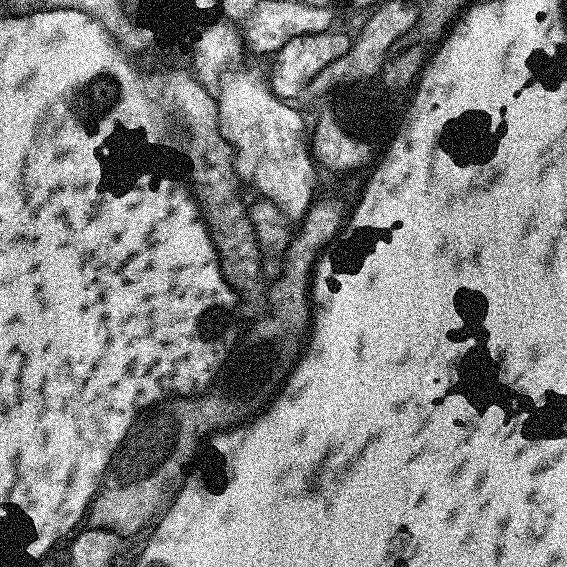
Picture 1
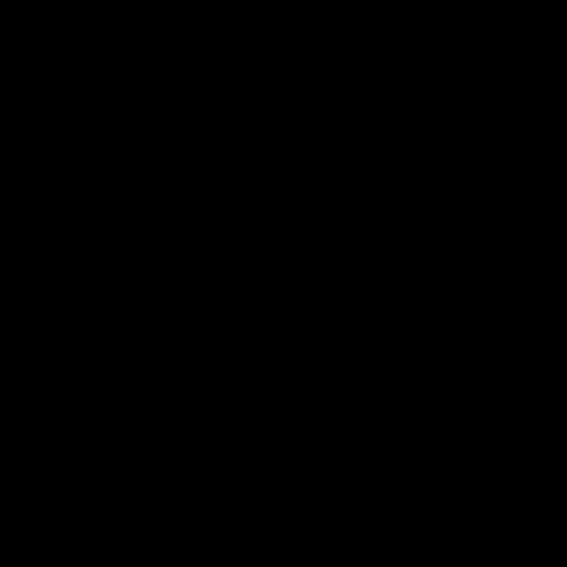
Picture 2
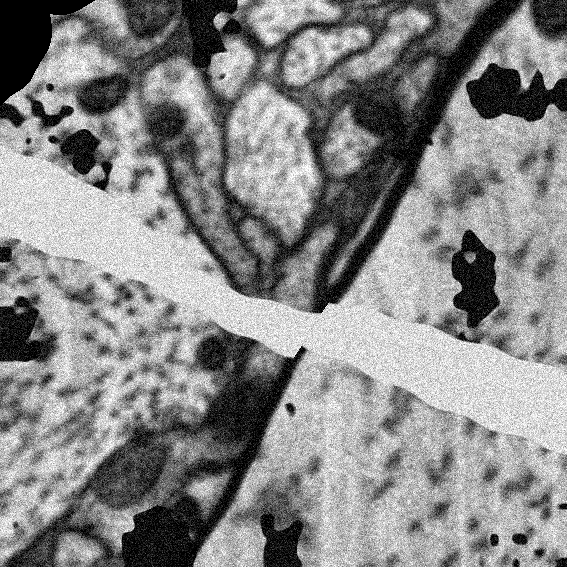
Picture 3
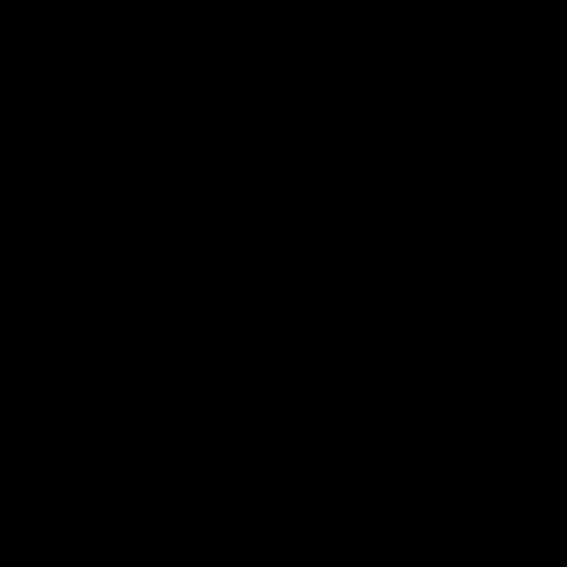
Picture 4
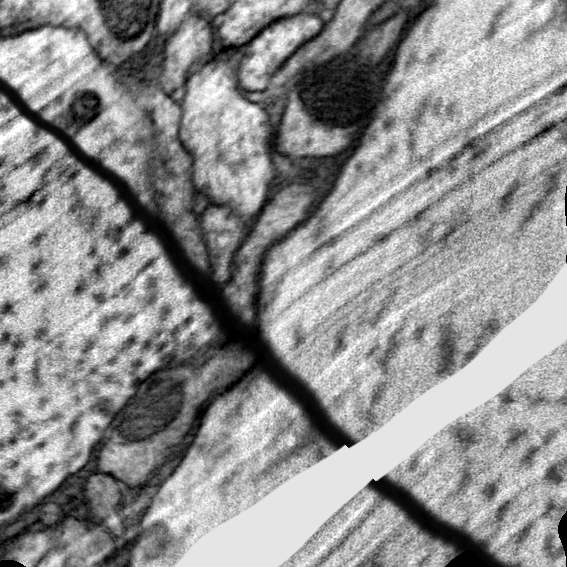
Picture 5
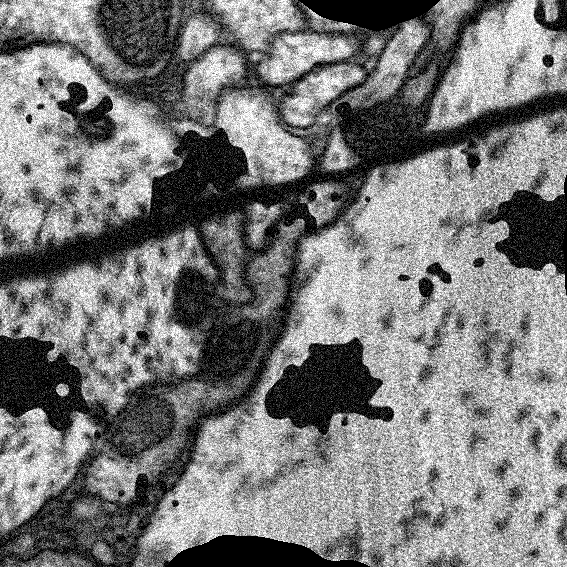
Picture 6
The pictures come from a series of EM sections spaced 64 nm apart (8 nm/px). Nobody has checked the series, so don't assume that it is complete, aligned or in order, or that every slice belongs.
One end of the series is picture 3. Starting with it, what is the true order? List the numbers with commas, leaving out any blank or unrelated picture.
3, 1, 5, 6

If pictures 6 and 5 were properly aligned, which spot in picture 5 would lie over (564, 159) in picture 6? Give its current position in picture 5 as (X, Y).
(547, 158)

